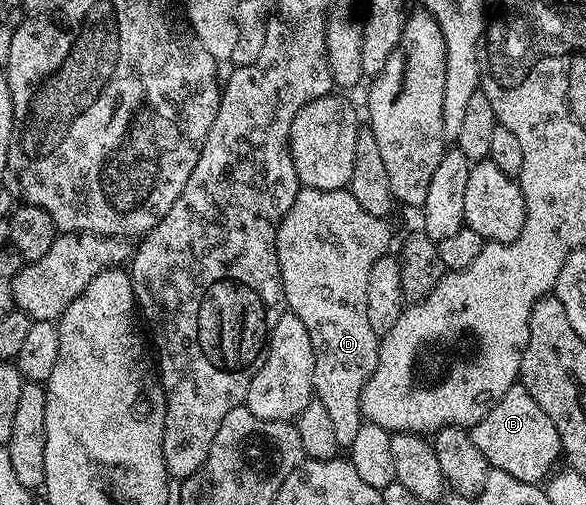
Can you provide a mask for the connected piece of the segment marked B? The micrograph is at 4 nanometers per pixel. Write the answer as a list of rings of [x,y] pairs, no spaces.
[[[519,383],[512,385],[485,417],[471,426],[470,436],[491,468],[506,471],[506,475],[514,475],[522,483],[540,485],[557,468],[556,460],[559,462],[562,457],[558,431],[550,415],[534,403],[534,395]]]

